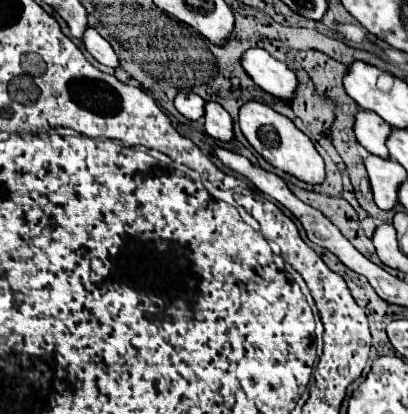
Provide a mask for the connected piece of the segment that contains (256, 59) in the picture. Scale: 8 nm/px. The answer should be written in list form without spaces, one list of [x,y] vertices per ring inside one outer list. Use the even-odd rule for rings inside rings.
[[[249,48],[241,56],[241,66],[259,88],[283,98],[285,102],[291,102],[297,88],[297,78],[285,62],[273,58],[263,48]]]

